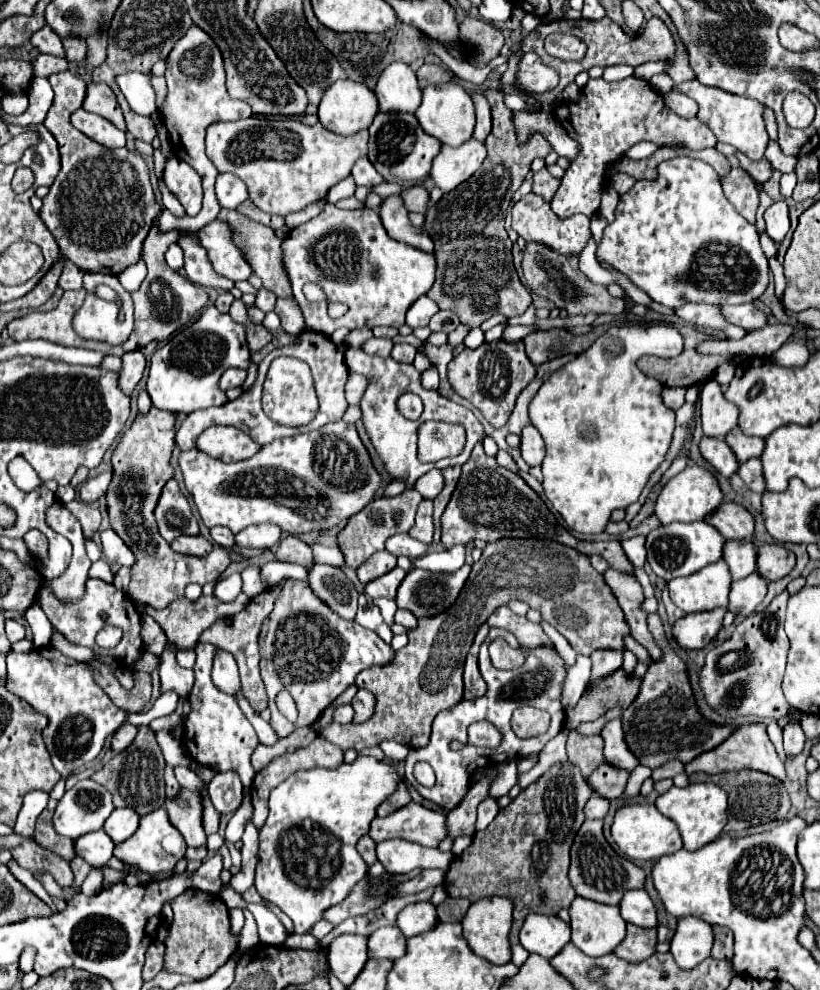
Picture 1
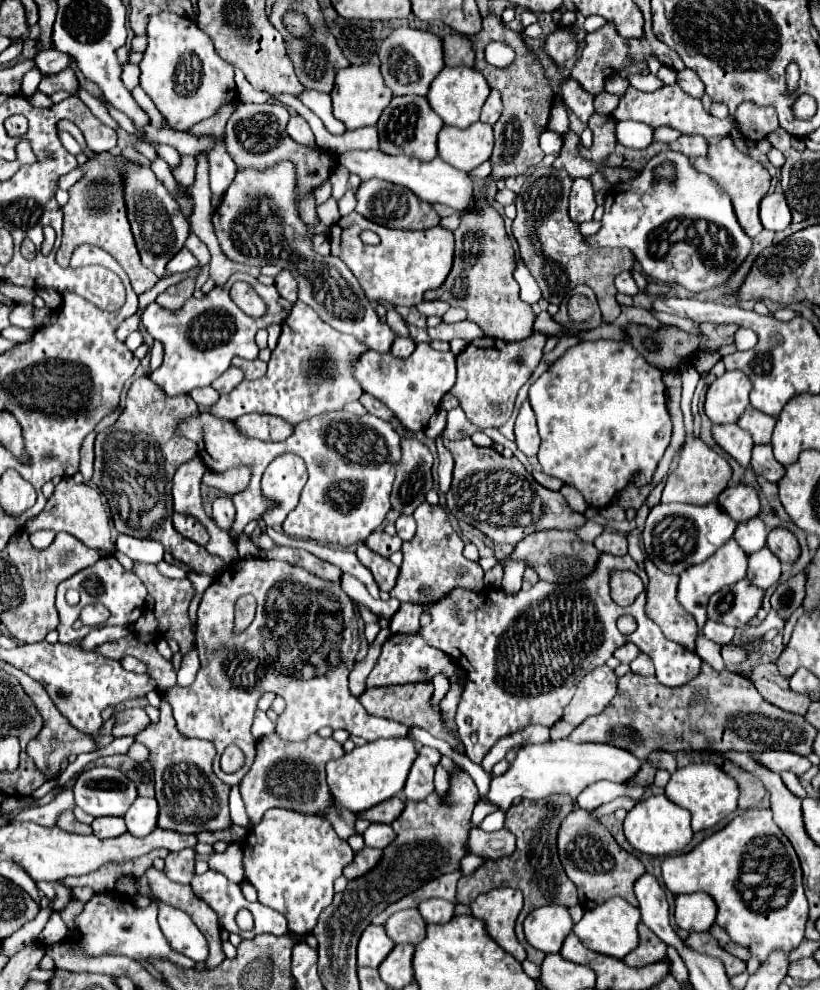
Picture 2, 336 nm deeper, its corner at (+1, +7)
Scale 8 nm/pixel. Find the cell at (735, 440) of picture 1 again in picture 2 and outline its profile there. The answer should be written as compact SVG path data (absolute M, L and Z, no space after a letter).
M748 406L746 412L738 420L738 426L752 434L754 444L768 444L770 436L772 436L772 430L774 430L774 424L776 424L776 418L760 414L752 406Z

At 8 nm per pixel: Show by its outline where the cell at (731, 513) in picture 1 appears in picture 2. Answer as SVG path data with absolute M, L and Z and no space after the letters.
M744 484L728 486L720 494L718 502L730 514L730 518L734 522L746 522L760 512L760 500L758 500L756 490L752 486L744 486Z

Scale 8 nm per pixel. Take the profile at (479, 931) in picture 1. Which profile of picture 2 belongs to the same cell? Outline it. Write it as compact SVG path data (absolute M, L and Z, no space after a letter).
M494 888L480 894L472 904L472 916L482 920L488 936L512 954L518 962L526 958L524 946L516 940L514 922L522 910L522 892L516 888Z

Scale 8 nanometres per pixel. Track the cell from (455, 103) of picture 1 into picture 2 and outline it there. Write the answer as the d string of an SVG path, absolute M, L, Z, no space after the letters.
M444 68L430 84L430 92L428 92L428 102L432 106L432 110L442 118L442 122L446 126L456 126L456 128L468 128L470 124L478 122L480 118L480 108L484 104L484 100L490 94L490 86L488 82L482 78L482 74L474 68Z

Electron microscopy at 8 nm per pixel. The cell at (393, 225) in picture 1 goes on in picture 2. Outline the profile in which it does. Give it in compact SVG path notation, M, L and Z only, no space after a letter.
M376 178L366 180L356 190L356 198L358 198L358 206L356 206L358 214L362 214L364 218L368 218L368 220L372 220L376 224L388 226L388 228L426 230L426 228L438 226L438 222L440 222L440 216L434 212L434 208L428 202L422 202L410 190L394 186L390 182L378 182Z

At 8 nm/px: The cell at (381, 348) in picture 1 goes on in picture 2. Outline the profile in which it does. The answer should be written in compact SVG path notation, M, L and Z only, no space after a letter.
M280 162L278 166L258 172L258 170L238 170L234 184L230 190L226 190L222 204L214 210L212 216L214 222L214 232L218 238L218 244L222 252L240 264L250 264L250 266L266 266L266 264L278 264L286 270L292 272L292 276L298 282L298 300L314 308L314 312L328 322L332 328L352 334L358 342L368 346L370 350L376 352L388 352L392 342L394 342L394 332L378 318L374 306L366 300L362 294L362 288L356 280L356 276L348 270L348 266L334 258L334 256L320 256L312 250L312 242L306 238L306 226L298 216L298 208L294 204L294 166L290 162Z

